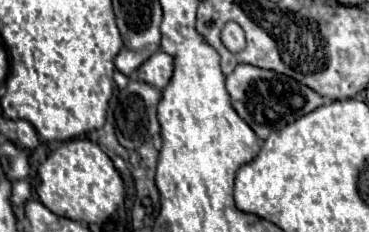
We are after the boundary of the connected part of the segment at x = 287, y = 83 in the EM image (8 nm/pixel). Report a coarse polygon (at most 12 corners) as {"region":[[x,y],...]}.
{"region":[[240,64],[232,108],[262,140],[316,110],[294,78]]}

